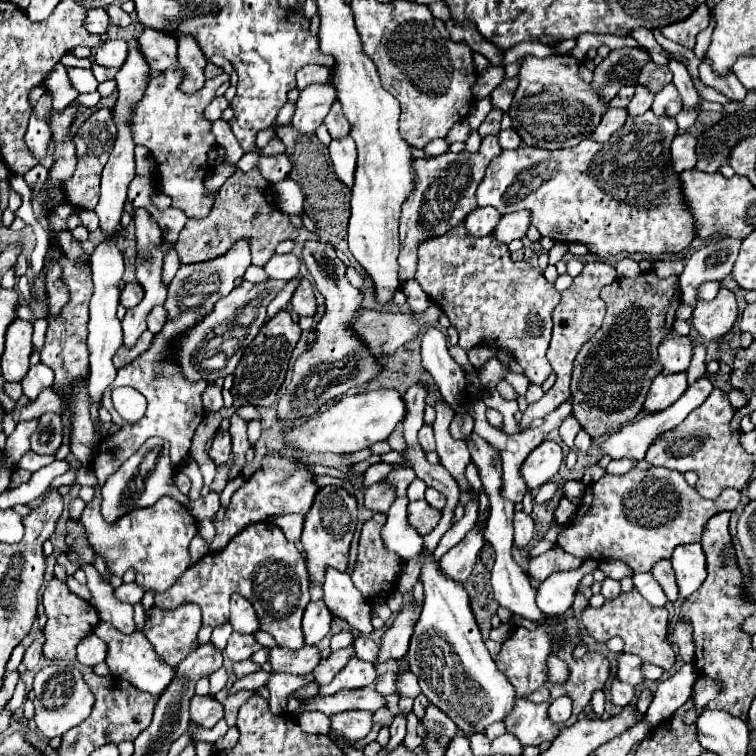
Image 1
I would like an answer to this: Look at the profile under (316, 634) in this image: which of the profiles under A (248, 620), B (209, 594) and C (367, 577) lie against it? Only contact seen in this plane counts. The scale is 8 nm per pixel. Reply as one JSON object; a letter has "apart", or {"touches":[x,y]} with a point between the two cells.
{"A":"apart","B":{"touches":[301,623]},"C":"apart"}

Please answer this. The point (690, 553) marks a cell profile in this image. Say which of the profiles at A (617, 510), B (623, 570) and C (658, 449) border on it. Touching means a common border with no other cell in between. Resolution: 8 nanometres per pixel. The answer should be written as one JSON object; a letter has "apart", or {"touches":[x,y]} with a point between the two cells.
{"A":{"touches":[680,544]},"B":"apart","C":"apart"}

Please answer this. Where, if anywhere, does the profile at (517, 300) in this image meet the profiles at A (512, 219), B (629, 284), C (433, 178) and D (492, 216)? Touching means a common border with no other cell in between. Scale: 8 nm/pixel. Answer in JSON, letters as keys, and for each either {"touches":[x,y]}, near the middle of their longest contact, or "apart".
{"A":{"touches":[497,241]},"B":"apart","C":{"touches":[427,239]},"D":{"touches":[473,235]}}

